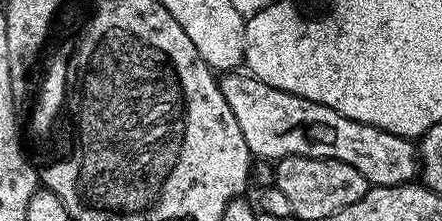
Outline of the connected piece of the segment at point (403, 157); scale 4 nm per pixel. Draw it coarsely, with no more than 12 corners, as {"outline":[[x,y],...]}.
{"outline":[[246,73],[219,76],[253,156],[417,178],[418,147]]}

